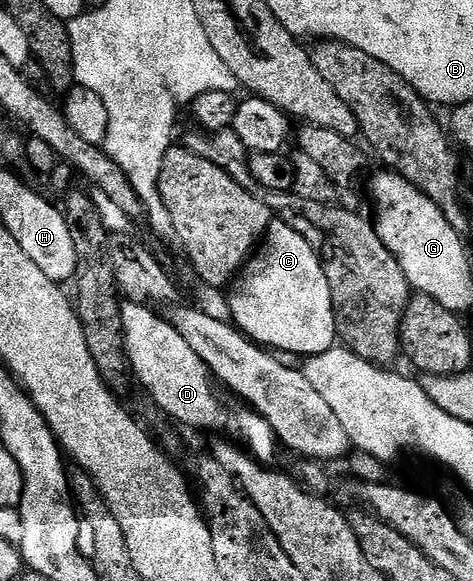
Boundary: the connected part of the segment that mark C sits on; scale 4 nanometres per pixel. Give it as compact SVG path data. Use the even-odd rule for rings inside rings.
M270 219L269 229L265 232L259 247L245 261L228 292L229 312L233 315L232 323L248 339L266 349L276 350L278 353L298 352L301 358L308 358L318 356L320 352L326 352L334 347L338 339L337 317L333 311L331 290L327 286L321 260L313 247L299 234L295 234L295 230L291 230L291 226L287 226L282 220Z

